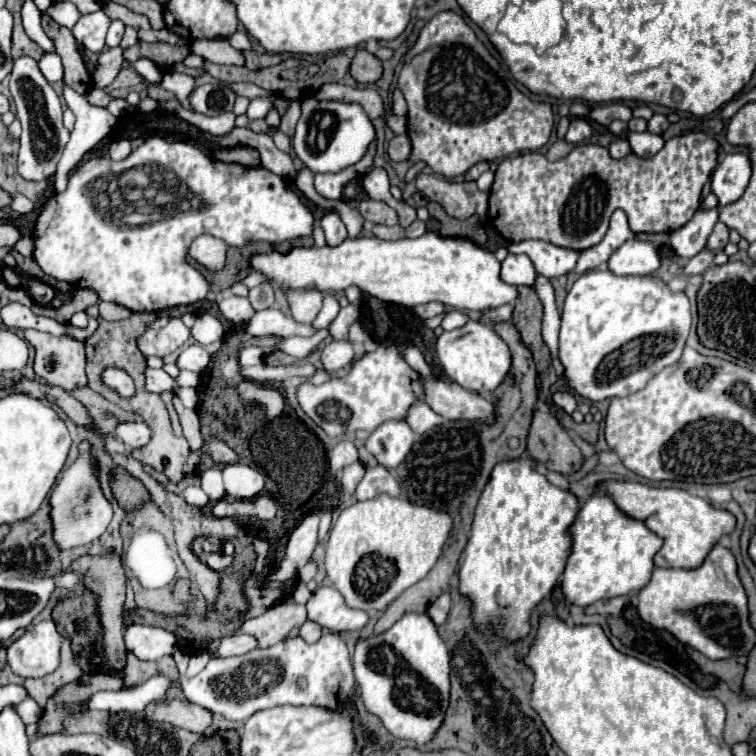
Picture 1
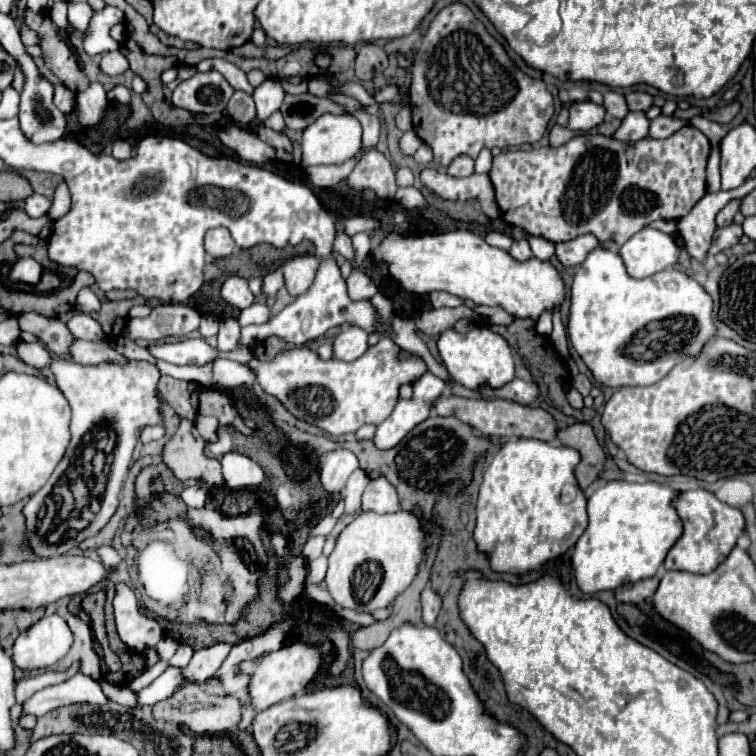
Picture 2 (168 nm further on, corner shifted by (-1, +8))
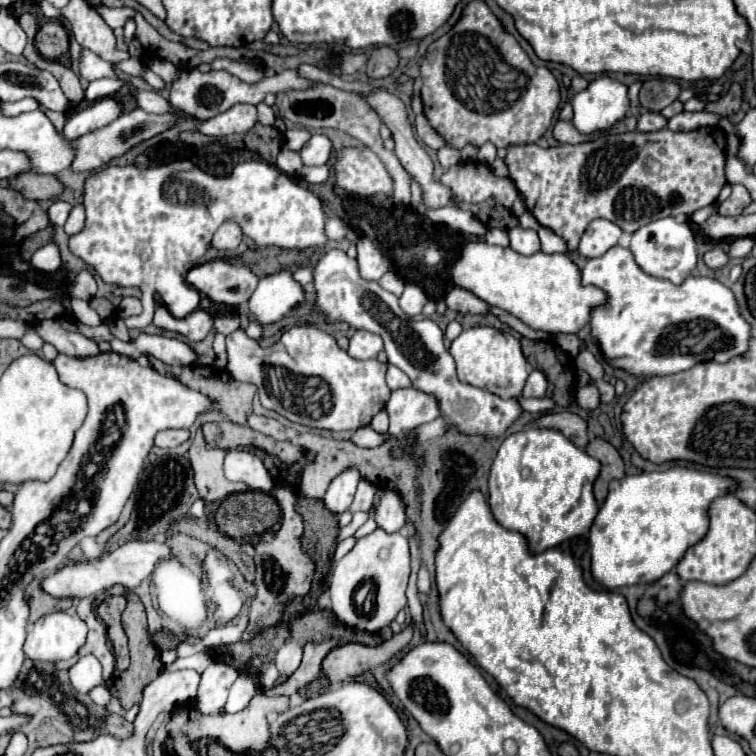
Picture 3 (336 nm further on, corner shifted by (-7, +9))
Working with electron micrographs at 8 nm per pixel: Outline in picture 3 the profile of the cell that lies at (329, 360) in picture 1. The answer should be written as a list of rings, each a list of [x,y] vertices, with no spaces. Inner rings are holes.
[[[355,331],[349,339],[347,353],[355,359],[373,359],[383,349],[383,341],[379,335],[369,331]]]

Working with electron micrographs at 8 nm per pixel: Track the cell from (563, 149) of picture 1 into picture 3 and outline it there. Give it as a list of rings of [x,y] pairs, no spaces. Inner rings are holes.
[[[557,121],[553,127],[553,137],[559,143],[583,143],[583,141],[587,141],[587,135],[581,135],[573,127],[573,123],[569,123],[569,121]]]

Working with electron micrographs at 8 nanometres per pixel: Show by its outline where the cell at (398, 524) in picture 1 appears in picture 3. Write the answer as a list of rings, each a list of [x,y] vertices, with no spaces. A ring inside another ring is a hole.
[[[377,527],[373,533],[357,539],[355,547],[331,569],[331,607],[337,619],[349,627],[377,633],[387,627],[407,605],[405,589],[411,573],[409,541],[403,533],[387,533]]]

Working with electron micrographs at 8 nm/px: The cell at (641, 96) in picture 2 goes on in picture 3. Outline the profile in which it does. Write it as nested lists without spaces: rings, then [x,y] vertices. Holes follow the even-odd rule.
[[[649,79],[643,83],[639,91],[641,107],[649,111],[661,111],[663,107],[671,105],[679,95],[679,85],[669,79]]]

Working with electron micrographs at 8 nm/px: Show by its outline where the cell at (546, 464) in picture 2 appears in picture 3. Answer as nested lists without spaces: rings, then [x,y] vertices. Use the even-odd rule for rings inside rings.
[[[529,427],[501,443],[489,471],[489,507],[497,523],[509,531],[521,531],[533,551],[559,547],[563,541],[589,531],[599,509],[593,497],[597,473],[597,459],[575,447],[559,431]]]

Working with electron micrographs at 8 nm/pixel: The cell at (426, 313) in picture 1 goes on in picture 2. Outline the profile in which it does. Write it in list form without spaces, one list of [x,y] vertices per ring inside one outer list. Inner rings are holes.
[[[431,292],[431,294],[429,294],[429,298],[431,298],[433,308],[443,308],[443,306],[457,308],[457,306],[461,306],[461,304],[463,304],[463,298],[457,298],[457,296],[449,294],[449,292]]]

